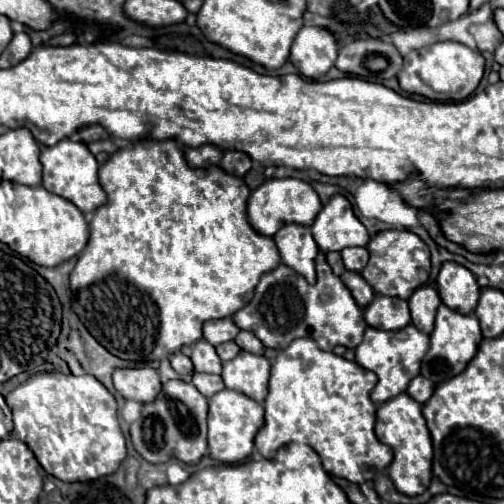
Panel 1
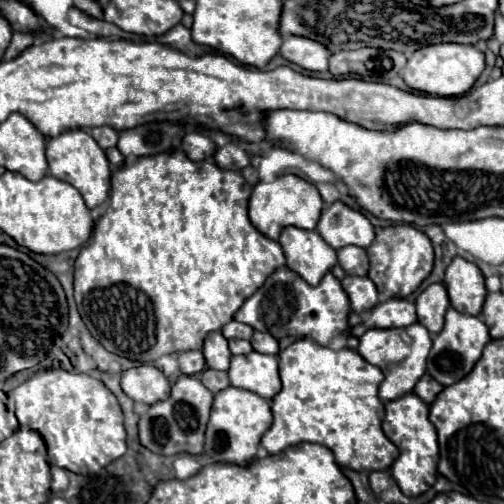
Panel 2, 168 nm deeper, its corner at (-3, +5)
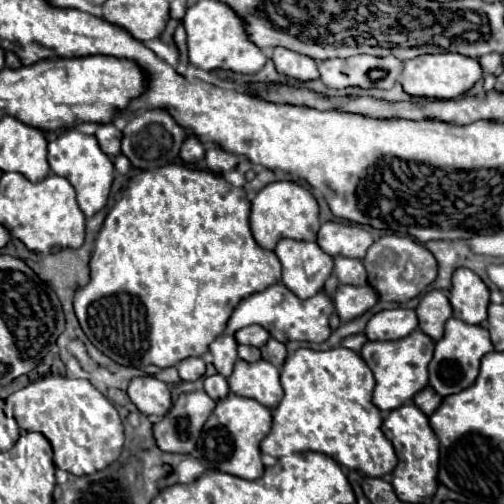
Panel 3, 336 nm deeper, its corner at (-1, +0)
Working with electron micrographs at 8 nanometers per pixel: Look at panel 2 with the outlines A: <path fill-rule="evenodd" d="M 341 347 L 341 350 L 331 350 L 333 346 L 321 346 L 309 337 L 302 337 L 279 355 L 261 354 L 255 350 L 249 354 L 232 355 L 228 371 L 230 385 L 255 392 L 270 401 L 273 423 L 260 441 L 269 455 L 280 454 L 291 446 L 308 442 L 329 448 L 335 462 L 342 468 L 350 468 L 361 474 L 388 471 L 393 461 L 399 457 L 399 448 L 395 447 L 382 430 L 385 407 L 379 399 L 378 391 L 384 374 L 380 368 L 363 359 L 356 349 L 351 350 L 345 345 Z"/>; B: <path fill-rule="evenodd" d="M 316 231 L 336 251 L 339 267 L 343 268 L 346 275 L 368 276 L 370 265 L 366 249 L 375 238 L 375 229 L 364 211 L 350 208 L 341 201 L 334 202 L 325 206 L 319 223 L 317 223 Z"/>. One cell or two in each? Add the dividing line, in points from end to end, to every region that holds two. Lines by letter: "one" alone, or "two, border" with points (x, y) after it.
A: two, border (278, 355), (277, 368), (281, 388), (270, 401)
B: two, border (365, 249), (358, 245), (350, 244), (344, 245), (336, 251)

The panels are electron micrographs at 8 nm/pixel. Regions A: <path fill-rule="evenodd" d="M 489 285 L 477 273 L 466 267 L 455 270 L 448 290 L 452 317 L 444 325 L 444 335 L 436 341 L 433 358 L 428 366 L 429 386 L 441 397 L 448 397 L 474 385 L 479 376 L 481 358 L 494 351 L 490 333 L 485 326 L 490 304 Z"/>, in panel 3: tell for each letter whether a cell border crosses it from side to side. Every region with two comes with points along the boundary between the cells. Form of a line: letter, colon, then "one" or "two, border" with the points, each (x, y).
A: two, border (452, 316), (471, 324), (483, 324)

